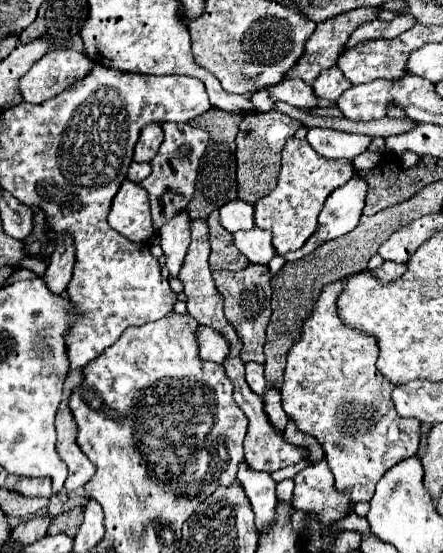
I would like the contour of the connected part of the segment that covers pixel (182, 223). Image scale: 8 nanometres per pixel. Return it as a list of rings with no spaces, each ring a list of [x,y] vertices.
[[[178,212],[164,228],[160,228],[160,246],[166,254],[166,268],[170,276],[178,276],[182,268],[182,260],[186,256],[190,244],[190,216],[188,212]]]

